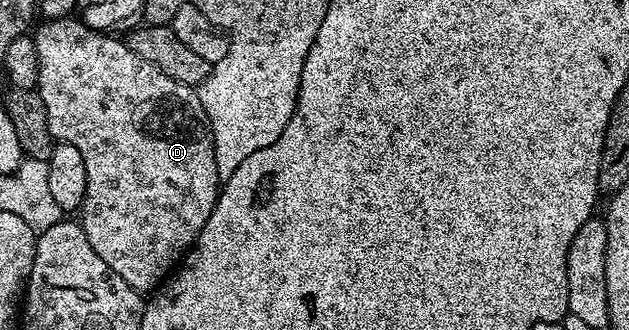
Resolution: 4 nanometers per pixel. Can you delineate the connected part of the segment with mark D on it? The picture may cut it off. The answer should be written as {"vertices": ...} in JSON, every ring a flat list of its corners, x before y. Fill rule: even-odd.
{"vertices":[[79,17,49,19,41,24,41,27,37,26,34,31,38,49,36,90,46,105,46,117,53,140,74,145,74,149,82,153,82,161,86,161,86,193,82,208,82,226,86,233,86,241,94,245,94,253,98,253,98,257,102,257,102,261,106,261,106,265,110,265,110,269,118,273,118,277,122,277,126,285,141,293,155,292,173,274,174,268,195,244,214,209,216,200,220,197,222,176,216,164,212,126,202,109,202,101,193,88,174,81,174,77,162,73,162,69,156,64,138,57,138,53,134,53,134,49,130,49,123,38,115,39,115,34,90,29]]}

